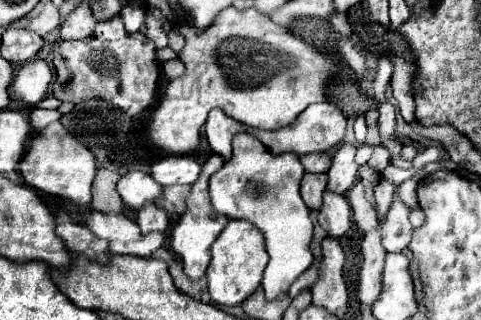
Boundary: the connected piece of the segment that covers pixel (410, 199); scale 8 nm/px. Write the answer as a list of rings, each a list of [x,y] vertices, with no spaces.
[[[410,178],[410,180],[404,180],[404,182],[398,186],[398,190],[396,190],[398,200],[400,200],[402,204],[406,204],[410,210],[412,210],[412,208],[418,208],[416,186],[418,186],[418,182],[414,182],[414,180]]]

